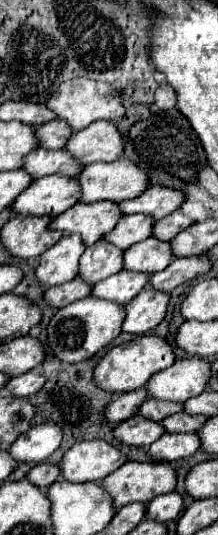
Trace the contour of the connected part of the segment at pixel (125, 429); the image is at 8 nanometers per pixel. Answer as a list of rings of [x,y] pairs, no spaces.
[[[140,414],[132,416],[130,420],[118,424],[114,428],[114,436],[116,440],[120,440],[122,444],[128,446],[150,446],[152,442],[156,442],[162,434],[164,434],[164,426],[160,422],[148,420]]]

